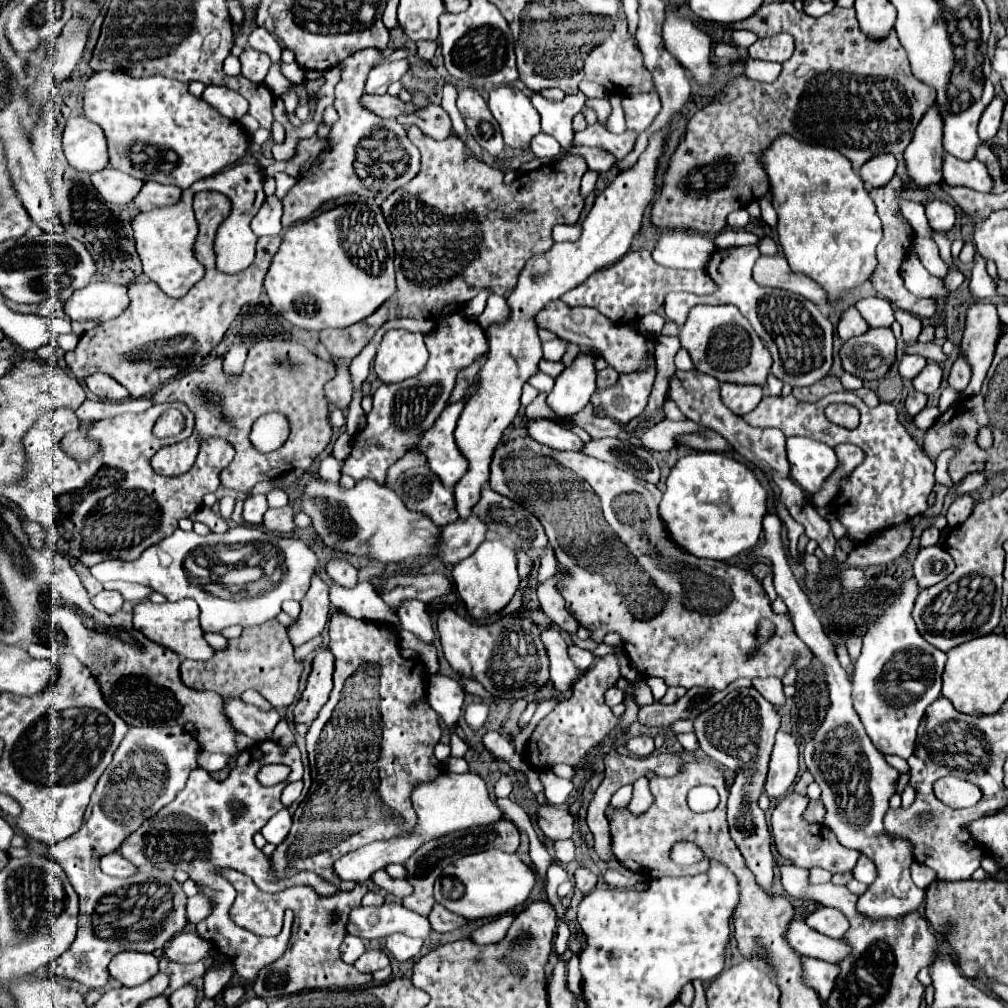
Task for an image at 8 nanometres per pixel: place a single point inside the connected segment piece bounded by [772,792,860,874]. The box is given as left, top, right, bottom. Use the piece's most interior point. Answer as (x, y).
(803, 845)

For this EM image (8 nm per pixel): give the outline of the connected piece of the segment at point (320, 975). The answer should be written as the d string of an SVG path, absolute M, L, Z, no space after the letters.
M356 884L350 892L346 892L346 922L344 922L344 900L342 896L330 896L330 898L318 898L316 892L310 888L310 886L294 886L294 888L288 888L284 890L284 898L288 902L288 908L296 908L296 918L294 918L294 926L292 926L292 938L286 946L286 952L282 954L282 958L278 958L276 962L268 964L266 968L262 968L254 980L254 992L256 996L260 998L280 998L280 996L286 996L286 994L296 994L303 990L314 990L314 988L336 988L341 990L353 990L356 988L364 987L372 980L370 974L362 974L358 972L354 966L350 964L344 964L342 958L340 958L340 944L344 940L344 936L348 934L346 932L346 924L348 924L348 916L350 916L350 910L360 906L360 900L364 898L364 894L368 892L368 886L366 884Z

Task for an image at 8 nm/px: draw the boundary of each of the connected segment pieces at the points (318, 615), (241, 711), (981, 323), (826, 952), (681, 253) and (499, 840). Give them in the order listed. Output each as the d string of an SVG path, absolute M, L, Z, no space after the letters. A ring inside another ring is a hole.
M312 578L312 586L306 596L300 600L302 612L298 620L288 626L288 636L294 646L300 646L316 636L322 634L330 616L330 600L328 600L328 586L320 578Z
M222 698L222 712L236 730L244 732L254 742L270 740L274 726L280 722L280 714L276 710L264 712L246 704L242 698Z
M974 302L966 310L966 326L960 342L960 354L972 368L972 378L962 396L976 396L982 388L990 360L1000 338L1000 320L996 316L994 304ZM968 348L968 352L966 352Z
M794 920L790 924L790 930L786 932L786 938L788 938L790 946L794 946L794 950L798 950L800 954L818 958L824 962L840 962L852 952L852 946L848 942L834 940L834 938L820 934L820 932L812 930L810 926L806 926L804 920L800 920L800 922Z
M670 230L664 232L656 242L652 258L654 262L664 264L668 268L702 270L706 268L714 250L716 246L712 238L706 234Z
M502 818L502 822L496 822L494 826L480 826L480 828L476 826L476 828L460 830L456 834L448 834L446 838L438 838L434 842L428 842L426 846L422 846L422 850L416 850L416 854L404 864L408 870L408 880L414 886L414 894L410 898L404 898L402 904L408 910L414 910L422 916L428 916L434 906L432 888L434 888L434 882L436 882L438 874L442 872L442 868L446 868L450 862L454 862L466 854L474 854L474 852L482 852L482 850L490 850L490 848L498 848L504 852L516 852L518 846L520 846L520 830L508 818Z

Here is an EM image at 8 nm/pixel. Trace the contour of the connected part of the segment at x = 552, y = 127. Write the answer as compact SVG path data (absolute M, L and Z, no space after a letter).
M580 92L578 96L566 94L564 100L552 102L540 94L532 96L534 108L542 116L542 130L550 136L554 136L564 150L572 146L574 140L574 130L572 130L572 118L584 108L584 102L588 98Z

